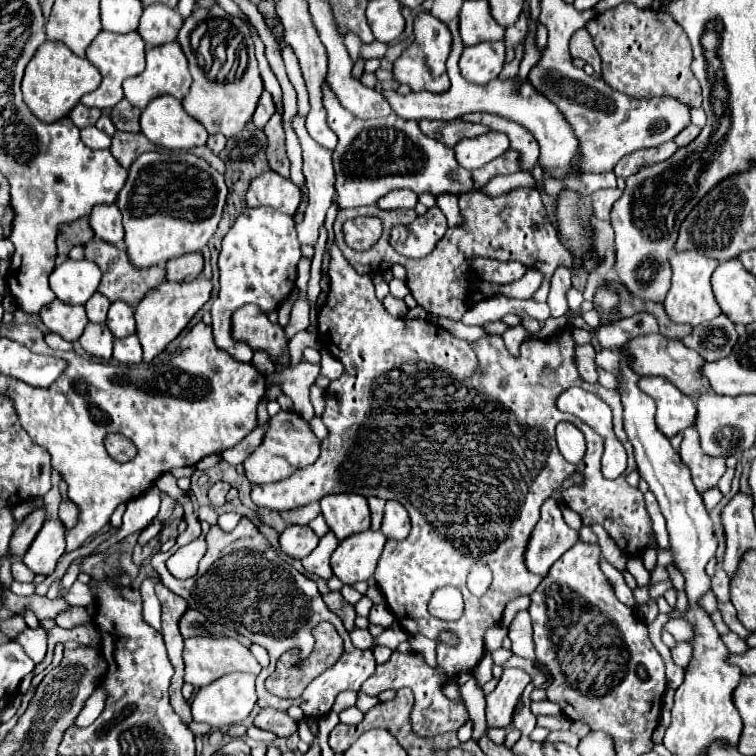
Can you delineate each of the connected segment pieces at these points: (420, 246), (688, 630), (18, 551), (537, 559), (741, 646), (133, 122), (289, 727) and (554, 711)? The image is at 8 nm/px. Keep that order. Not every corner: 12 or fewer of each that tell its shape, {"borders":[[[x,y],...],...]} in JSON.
{"borders":[[[428,209],[396,225],[390,241],[404,257],[426,257],[446,233],[446,217]],[[672,619],[666,629],[676,641],[692,641],[694,625],[686,619]],[[44,507],[18,525],[8,557],[22,557],[46,521]],[[558,503],[542,505],[526,545],[526,569],[546,577],[578,541]],[[732,631],[722,635],[730,653],[744,653],[748,645]],[[126,99],[110,109],[118,131],[140,131],[140,113]],[[260,709],[254,719],[258,729],[278,737],[296,733],[296,721],[288,713]],[[552,701],[532,703],[534,715],[558,715],[560,707]]]}

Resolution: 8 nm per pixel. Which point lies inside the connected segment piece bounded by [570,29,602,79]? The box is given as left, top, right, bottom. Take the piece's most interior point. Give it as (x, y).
(581, 45)

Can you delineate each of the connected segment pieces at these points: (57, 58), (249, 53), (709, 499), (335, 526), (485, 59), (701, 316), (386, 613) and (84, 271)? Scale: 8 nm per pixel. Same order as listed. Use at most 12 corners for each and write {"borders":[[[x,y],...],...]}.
{"borders":[[[60,41],[26,67],[24,103],[54,123],[98,89],[100,71]],[[212,5],[176,39],[182,99],[208,133],[234,137],[264,91],[248,25]],[[708,489],[702,495],[706,511],[720,503],[722,493],[718,489]],[[326,495],[322,515],[342,541],[370,529],[362,495]],[[504,41],[464,47],[462,75],[484,85],[504,67]],[[672,251],[664,307],[698,327],[722,313],[710,277],[716,259]],[[384,603],[374,605],[368,619],[384,629],[396,621]],[[66,259],[50,275],[60,301],[84,305],[102,273],[86,259]]]}

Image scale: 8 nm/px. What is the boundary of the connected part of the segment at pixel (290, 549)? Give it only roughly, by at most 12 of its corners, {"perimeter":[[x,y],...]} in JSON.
{"perimeter":[[290,525],[280,535],[280,549],[304,559],[318,545],[308,525]]}

